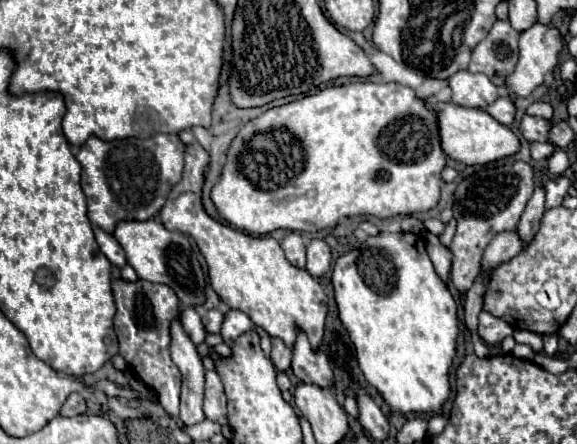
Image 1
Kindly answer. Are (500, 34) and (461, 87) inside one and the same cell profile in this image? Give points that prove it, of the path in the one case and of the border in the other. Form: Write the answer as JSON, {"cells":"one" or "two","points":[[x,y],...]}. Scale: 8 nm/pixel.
{"cells":"two","points":[[467,69],[472,74],[486,74],[501,89]]}

